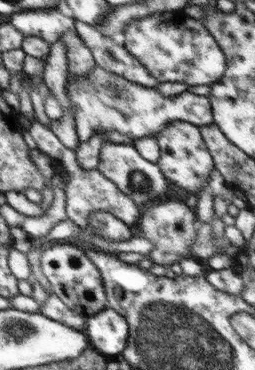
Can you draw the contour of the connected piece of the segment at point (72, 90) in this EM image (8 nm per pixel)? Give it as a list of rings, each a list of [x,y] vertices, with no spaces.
[[[98,65],[82,77],[68,79],[66,90],[76,111],[75,123],[81,142],[89,141],[97,132],[114,132],[117,135],[124,133],[135,141],[157,135],[173,121],[188,121],[199,127],[213,122],[211,102],[207,96],[185,91],[173,97],[163,97],[155,88],[137,85],[120,75],[101,69]]]

